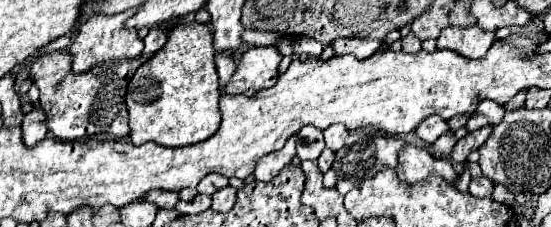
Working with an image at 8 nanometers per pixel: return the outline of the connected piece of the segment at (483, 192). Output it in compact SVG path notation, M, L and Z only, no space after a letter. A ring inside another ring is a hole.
M463 162L463 166L471 172L471 178L473 178L473 196L475 198L491 198L495 184L491 184L491 180L483 178L479 164L477 162L473 162L473 164L471 162Z

